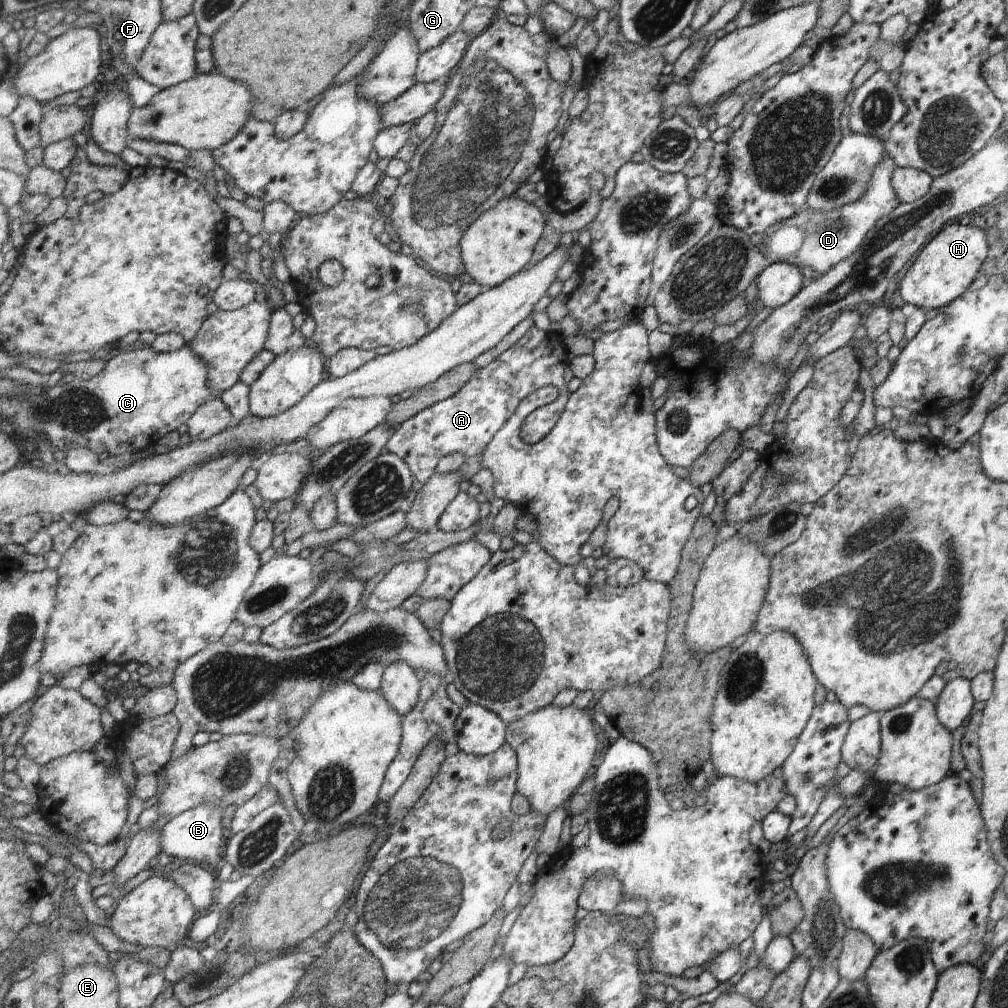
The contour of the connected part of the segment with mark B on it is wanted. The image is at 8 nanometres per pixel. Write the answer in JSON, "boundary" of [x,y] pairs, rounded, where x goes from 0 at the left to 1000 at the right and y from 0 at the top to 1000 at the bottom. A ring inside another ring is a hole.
{"boundary":[[[199,799],[171,812],[159,825],[161,844],[182,855],[203,855],[208,861],[217,857],[219,841],[226,828],[221,824],[221,803],[214,799]]]}

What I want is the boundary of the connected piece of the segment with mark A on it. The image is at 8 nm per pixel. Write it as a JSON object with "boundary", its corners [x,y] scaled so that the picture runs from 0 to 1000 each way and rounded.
{"boundary":[[[529,323],[511,343],[496,351],[491,359],[473,367],[471,373],[451,393],[415,409],[398,421],[385,438],[382,448],[398,453],[406,461],[410,472],[420,481],[424,480],[439,452],[453,447],[463,454],[481,448],[489,434],[514,408],[517,399],[539,383],[551,383],[554,394],[523,413],[516,429],[523,440],[537,438],[553,423],[561,400],[564,397],[561,367],[565,359],[562,338],[556,331]]]}

